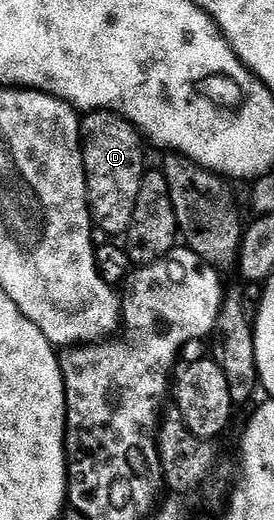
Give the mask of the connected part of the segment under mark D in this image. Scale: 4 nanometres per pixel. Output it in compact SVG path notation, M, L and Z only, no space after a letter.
M107 110L90 111L82 117L81 137L85 152L85 175L89 189L89 215L93 218L93 225L105 234L124 235L131 224L131 216L135 212L135 200L139 196L141 178L146 172L145 154L141 151L143 136L140 131L116 112Z

